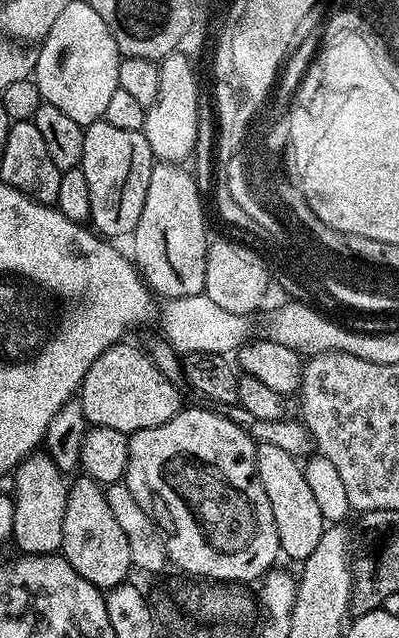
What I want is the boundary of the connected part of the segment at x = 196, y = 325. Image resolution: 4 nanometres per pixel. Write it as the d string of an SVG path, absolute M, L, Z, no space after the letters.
M206 294L171 298L164 305L161 310L164 341L172 346L178 355L211 352L229 356L240 350L250 337L249 326L245 323L248 321L242 315L223 312L223 308L219 308L219 304L215 304L215 300L211 300Z

